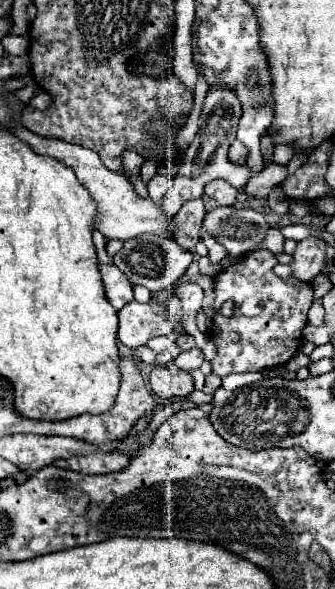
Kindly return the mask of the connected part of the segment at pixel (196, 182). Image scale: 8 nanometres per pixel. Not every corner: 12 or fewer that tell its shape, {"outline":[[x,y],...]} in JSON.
{"outline":[[209,88],[199,132],[165,196],[167,214],[215,178],[237,190],[249,168],[227,158],[241,114],[235,90]]}

